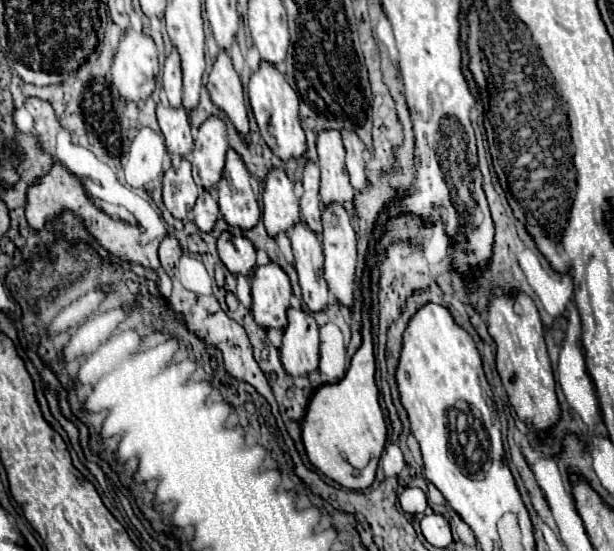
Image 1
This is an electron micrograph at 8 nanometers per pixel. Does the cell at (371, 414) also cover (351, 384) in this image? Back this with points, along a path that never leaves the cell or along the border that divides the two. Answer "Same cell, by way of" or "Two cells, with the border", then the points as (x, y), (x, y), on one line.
Same cell, by way of (354, 401)

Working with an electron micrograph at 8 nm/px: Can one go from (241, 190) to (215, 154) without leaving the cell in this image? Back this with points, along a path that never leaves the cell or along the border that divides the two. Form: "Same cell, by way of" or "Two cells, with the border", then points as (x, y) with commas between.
Two cells, with the border (215, 194), (215, 189), (218, 186), (218, 183), (220, 183), (223, 175), (223, 170), (226, 162), (226, 155), (230, 147)

